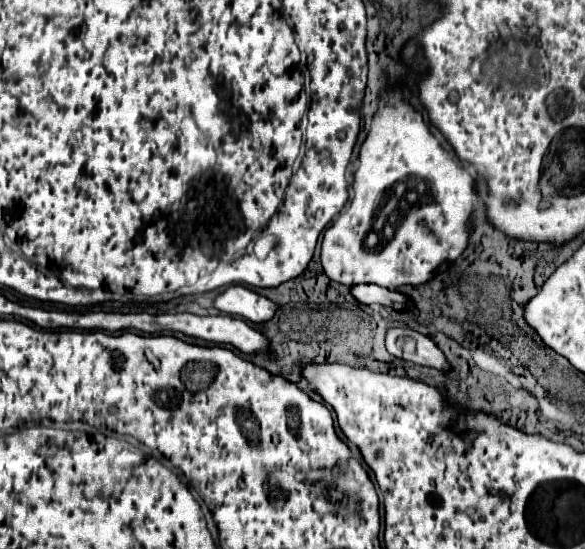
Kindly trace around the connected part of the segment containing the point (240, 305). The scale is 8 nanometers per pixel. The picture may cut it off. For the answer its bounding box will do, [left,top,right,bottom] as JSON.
[215,285,277,323]

